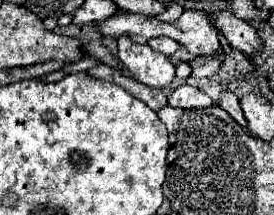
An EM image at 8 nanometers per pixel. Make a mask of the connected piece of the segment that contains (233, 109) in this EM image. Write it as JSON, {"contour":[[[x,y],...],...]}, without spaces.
{"contour":[[[222,91],[220,93],[220,99],[218,99],[218,105],[224,109],[224,111],[228,111],[236,121],[238,121],[238,125],[246,125],[246,119],[244,119],[244,115],[242,115],[242,109],[240,109],[240,105],[238,105],[238,97],[234,95],[234,93],[230,93],[230,91]]]}

